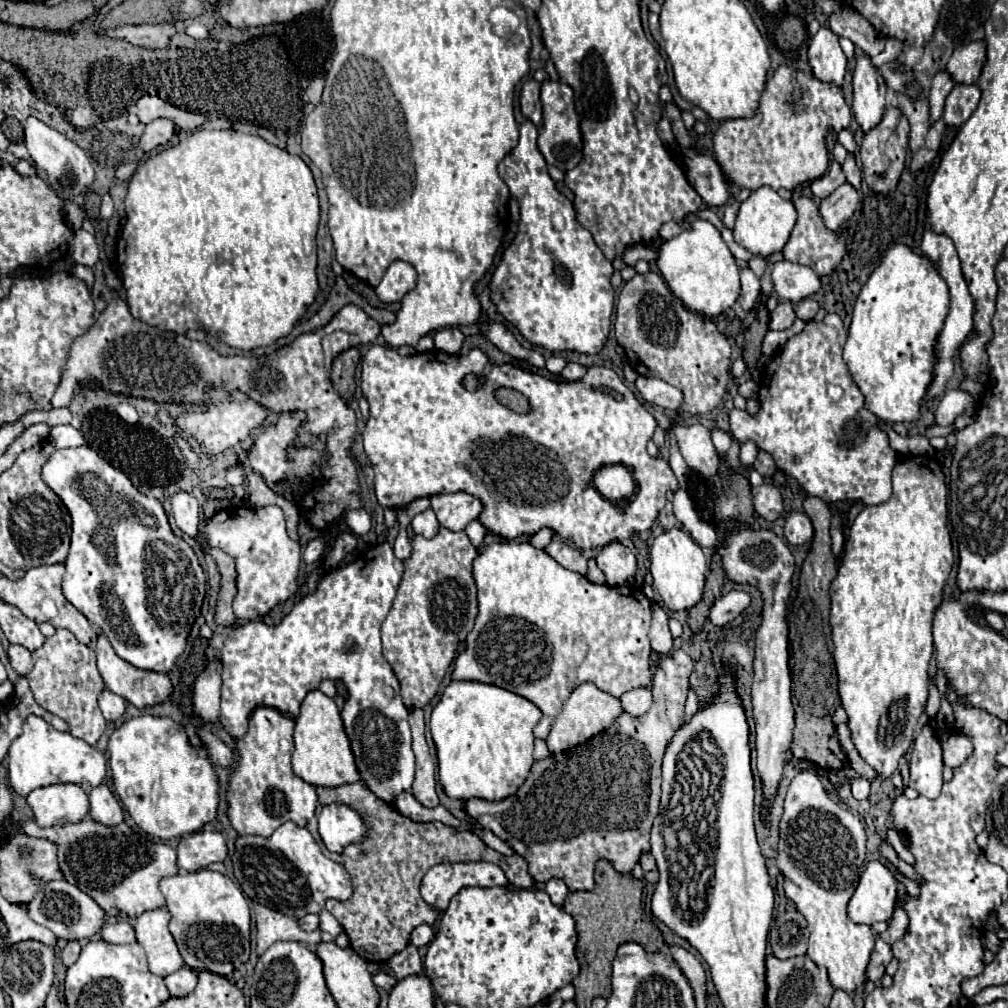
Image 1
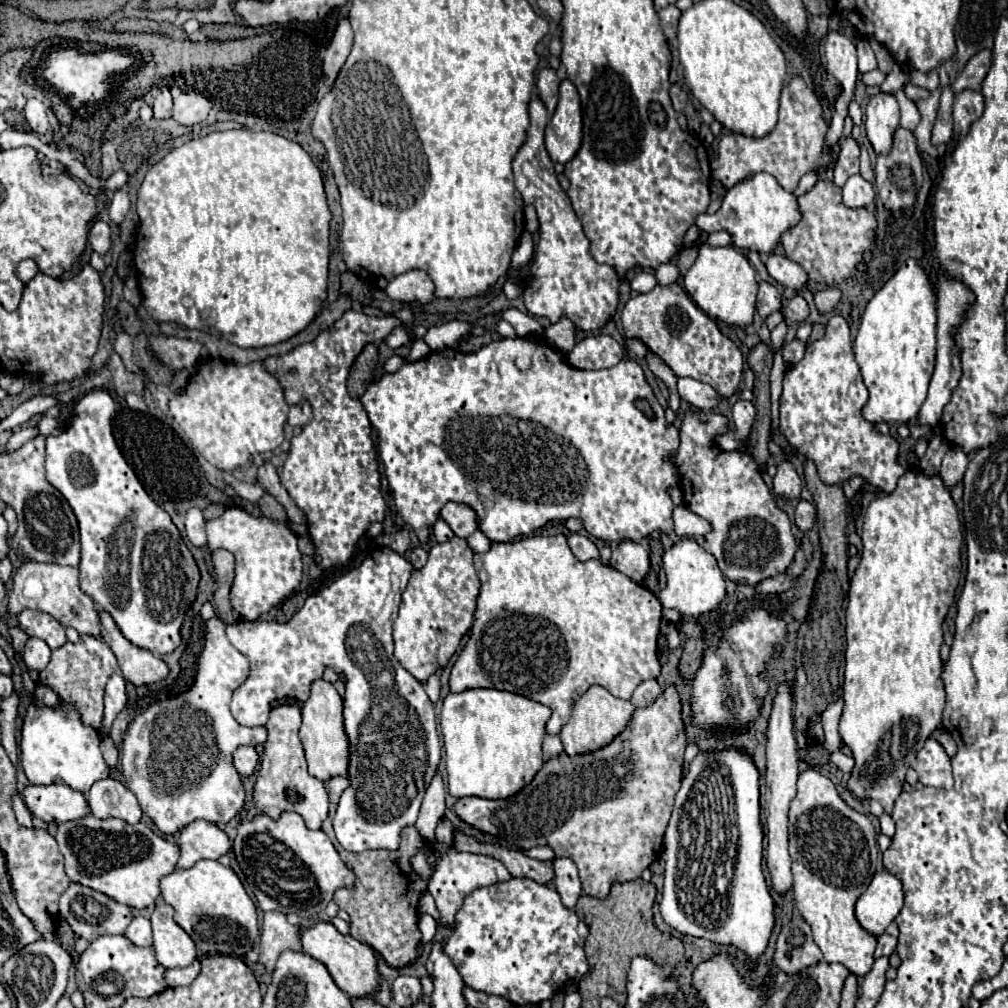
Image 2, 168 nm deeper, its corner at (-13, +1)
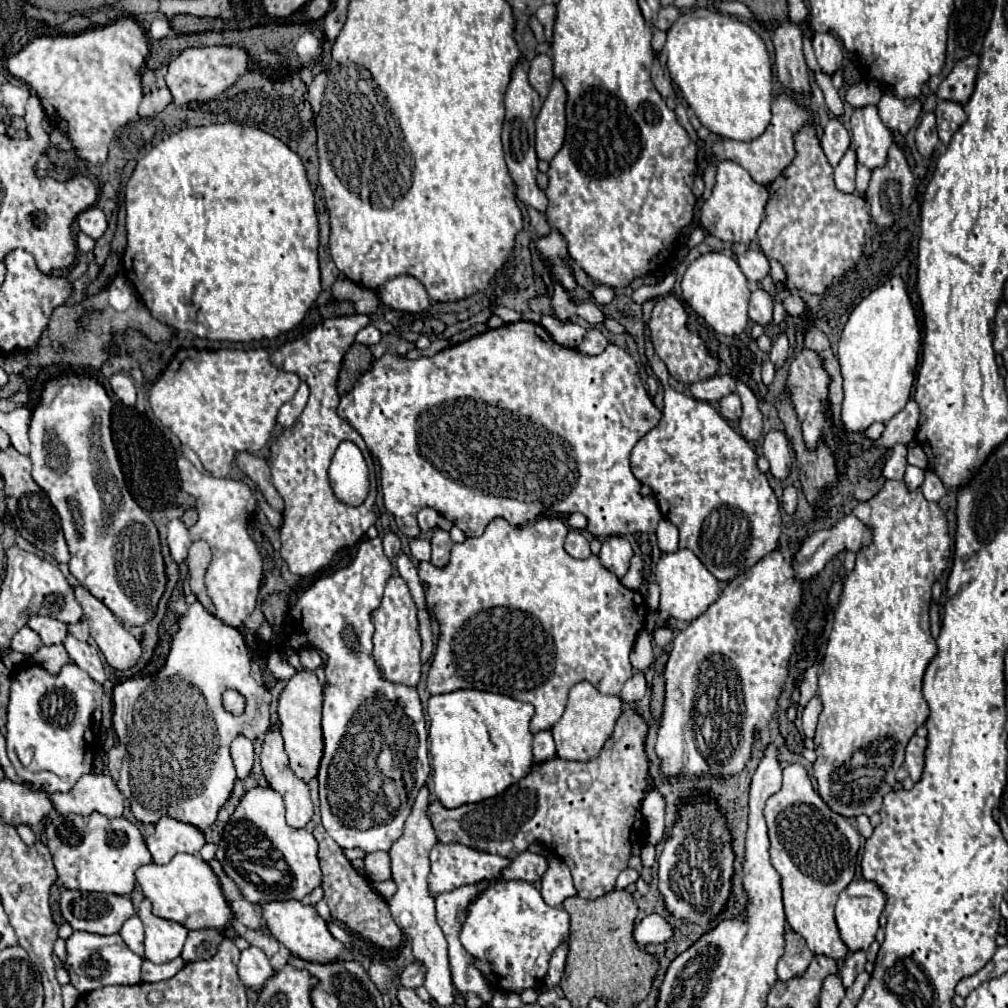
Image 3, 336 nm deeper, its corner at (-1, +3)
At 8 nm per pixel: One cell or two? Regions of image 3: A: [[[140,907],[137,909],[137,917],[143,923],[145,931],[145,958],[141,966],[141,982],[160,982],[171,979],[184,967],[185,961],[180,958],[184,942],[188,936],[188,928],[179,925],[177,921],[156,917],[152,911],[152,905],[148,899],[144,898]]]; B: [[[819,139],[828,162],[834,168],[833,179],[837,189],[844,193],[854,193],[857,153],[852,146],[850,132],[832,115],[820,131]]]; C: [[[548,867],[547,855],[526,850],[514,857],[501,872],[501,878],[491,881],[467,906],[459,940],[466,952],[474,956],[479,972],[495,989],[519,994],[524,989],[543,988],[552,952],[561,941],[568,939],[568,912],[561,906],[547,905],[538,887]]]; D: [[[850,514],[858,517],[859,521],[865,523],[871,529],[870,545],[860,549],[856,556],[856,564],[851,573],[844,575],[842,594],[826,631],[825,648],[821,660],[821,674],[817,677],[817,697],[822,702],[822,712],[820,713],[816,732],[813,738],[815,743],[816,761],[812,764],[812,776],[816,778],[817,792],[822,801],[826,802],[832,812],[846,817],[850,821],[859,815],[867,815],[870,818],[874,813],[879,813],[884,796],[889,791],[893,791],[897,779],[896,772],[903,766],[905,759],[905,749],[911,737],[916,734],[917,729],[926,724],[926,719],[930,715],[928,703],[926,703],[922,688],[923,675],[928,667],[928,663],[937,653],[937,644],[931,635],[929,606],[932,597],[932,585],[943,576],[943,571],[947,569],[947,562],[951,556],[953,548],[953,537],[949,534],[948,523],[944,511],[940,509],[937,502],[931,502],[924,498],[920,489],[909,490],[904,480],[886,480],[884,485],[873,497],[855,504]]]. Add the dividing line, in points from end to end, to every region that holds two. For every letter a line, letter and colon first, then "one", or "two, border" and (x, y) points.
A: two, border (178, 956), (159, 963), (144, 958)
B: two, border (851, 144), (842, 156), (835, 167)
C: two, border (501, 878), (525, 880), (537, 885)
D: one

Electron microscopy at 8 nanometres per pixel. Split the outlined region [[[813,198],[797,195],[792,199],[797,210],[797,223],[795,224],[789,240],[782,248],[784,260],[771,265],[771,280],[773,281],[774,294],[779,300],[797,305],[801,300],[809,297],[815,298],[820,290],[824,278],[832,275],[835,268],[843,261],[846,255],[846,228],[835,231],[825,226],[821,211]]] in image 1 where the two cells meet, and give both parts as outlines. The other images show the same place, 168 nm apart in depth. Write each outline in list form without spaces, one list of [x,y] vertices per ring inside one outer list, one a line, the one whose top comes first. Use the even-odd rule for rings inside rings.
[[[797,195],[792,199],[795,210],[797,210],[797,223],[795,224],[789,240],[782,248],[783,258],[789,262],[801,264],[802,266],[813,269],[813,272],[821,278],[832,275],[835,268],[843,261],[846,255],[846,228],[840,228],[835,231],[829,230],[825,226],[821,211],[817,202],[813,198]]]
[[[784,259],[771,265],[771,280],[779,300],[797,305],[801,300],[815,298],[823,278],[809,267]]]

